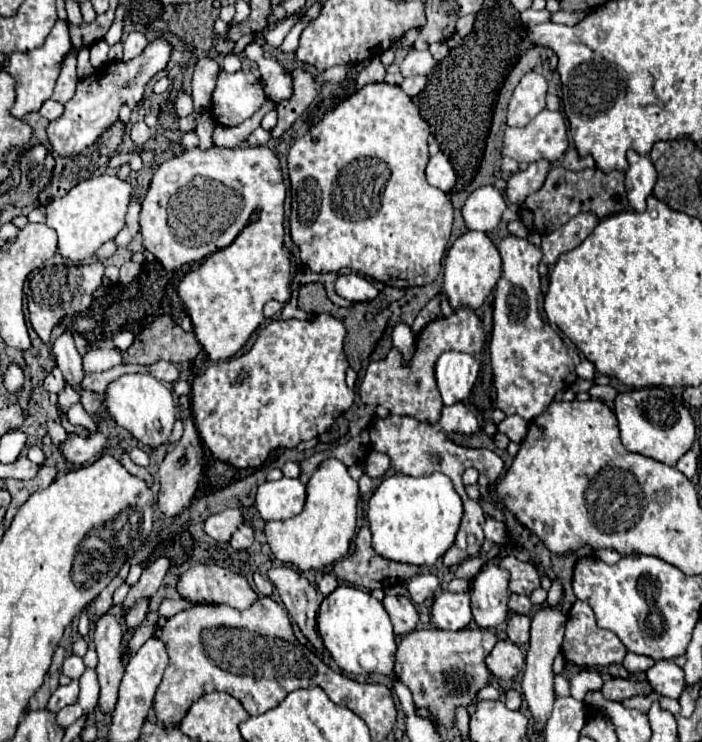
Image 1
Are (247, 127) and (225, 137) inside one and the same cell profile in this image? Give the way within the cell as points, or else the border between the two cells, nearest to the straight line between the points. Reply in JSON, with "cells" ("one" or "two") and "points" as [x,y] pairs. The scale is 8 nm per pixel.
{"cells":"one","points":[[235,131]]}

